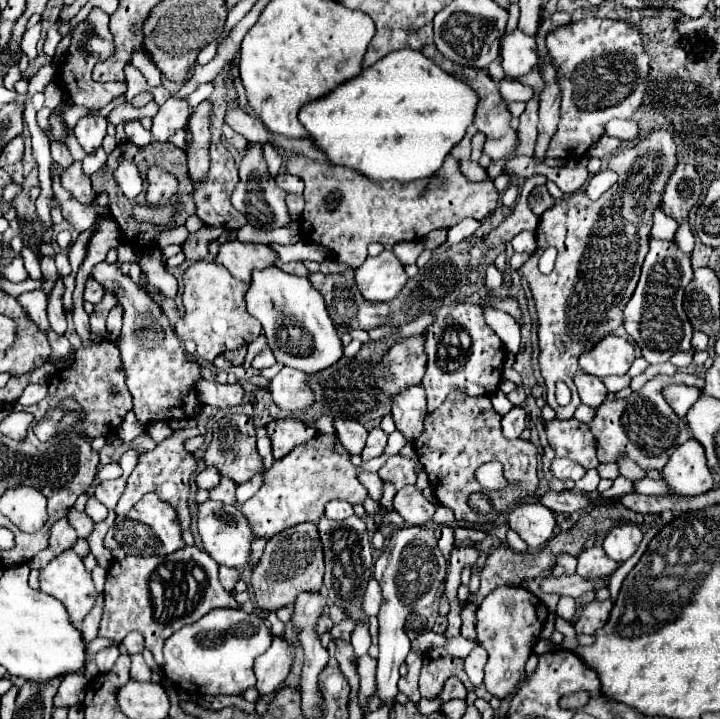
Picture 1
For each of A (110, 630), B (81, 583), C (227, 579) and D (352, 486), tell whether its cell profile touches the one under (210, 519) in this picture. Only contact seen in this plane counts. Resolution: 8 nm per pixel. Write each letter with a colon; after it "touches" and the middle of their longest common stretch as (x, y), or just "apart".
A: touches (210, 556)
B: apart
C: touches (228, 566)
D: touches (247, 521)

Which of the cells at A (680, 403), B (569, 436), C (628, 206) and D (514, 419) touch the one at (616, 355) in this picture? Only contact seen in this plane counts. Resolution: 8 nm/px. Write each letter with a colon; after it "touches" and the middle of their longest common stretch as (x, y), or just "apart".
A: apart
B: apart
C: touches (591, 347)
D: apart

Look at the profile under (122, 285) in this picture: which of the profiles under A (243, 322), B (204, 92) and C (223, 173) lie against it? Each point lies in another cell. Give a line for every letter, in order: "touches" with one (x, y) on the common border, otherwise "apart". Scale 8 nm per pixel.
A: touches (177, 335)
B: apart
C: apart

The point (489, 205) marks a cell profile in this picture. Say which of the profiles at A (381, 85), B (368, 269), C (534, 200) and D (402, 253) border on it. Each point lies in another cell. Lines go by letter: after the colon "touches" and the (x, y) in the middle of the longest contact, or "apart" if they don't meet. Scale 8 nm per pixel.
A: touches (390, 179)
B: touches (360, 264)
C: apart
D: touches (407, 241)

